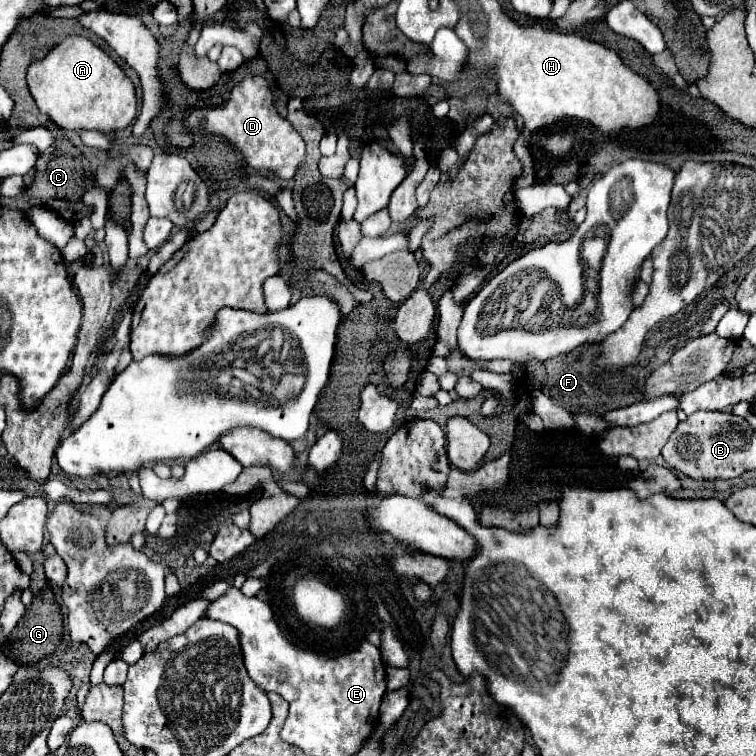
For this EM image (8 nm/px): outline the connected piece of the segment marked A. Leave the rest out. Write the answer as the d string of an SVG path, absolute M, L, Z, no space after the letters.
M69 34L43 60L35 60L27 70L27 84L37 108L65 130L123 130L135 118L137 100L131 80L111 56L85 36Z

